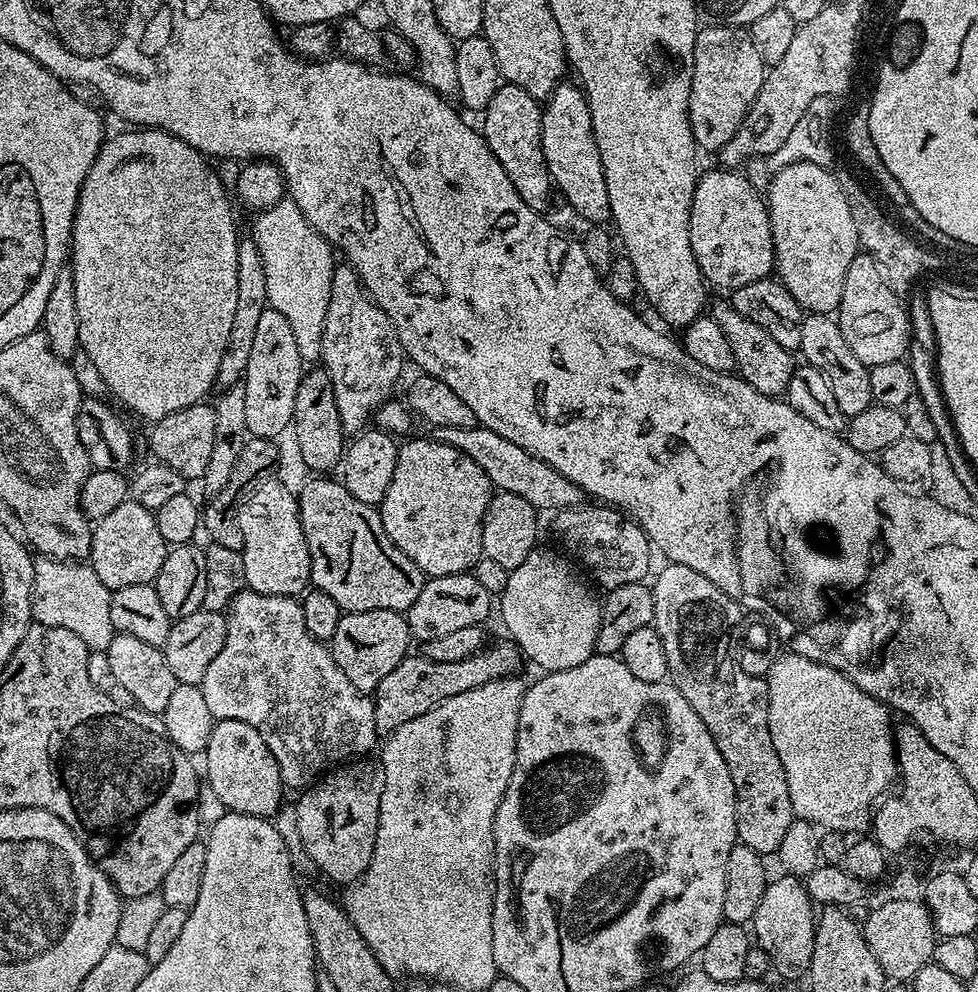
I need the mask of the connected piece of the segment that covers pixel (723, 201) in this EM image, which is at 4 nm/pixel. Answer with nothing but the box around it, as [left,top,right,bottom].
[688,170,776,290]

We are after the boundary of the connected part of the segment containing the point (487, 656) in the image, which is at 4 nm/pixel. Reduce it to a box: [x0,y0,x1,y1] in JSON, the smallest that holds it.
[372,639,522,734]

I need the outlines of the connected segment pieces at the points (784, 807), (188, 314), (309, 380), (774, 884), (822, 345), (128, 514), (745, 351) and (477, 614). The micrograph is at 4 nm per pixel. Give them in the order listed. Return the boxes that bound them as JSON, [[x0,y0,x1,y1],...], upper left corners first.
[[650,562,794,854],[70,127,240,422],[292,366,346,474],[750,874,817,973],[798,312,873,418],[90,498,168,589],[710,303,798,398],[408,572,494,642]]

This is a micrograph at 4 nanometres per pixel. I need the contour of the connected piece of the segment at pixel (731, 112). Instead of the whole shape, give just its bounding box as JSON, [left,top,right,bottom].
[688,26,766,153]

